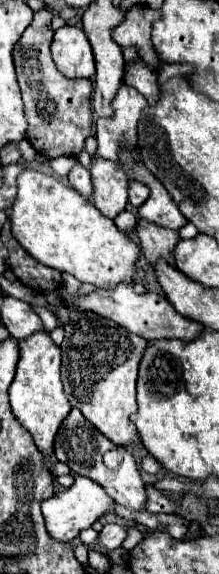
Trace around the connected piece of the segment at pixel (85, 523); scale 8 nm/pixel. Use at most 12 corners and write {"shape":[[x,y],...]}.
{"shape":[[88,477],[42,503],[48,535],[74,541],[114,509]]}

